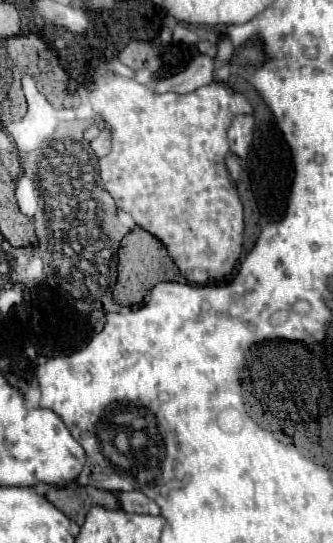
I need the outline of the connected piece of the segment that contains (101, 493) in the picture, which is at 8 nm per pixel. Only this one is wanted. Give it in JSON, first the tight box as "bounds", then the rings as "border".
{"bounds":[45,486,119,526],"border":[[[65,486],[65,488],[51,488],[45,498],[57,506],[69,520],[77,522],[79,526],[85,520],[85,514],[91,506],[99,504],[103,508],[119,508],[119,500],[113,492],[93,488],[93,486]]]}

